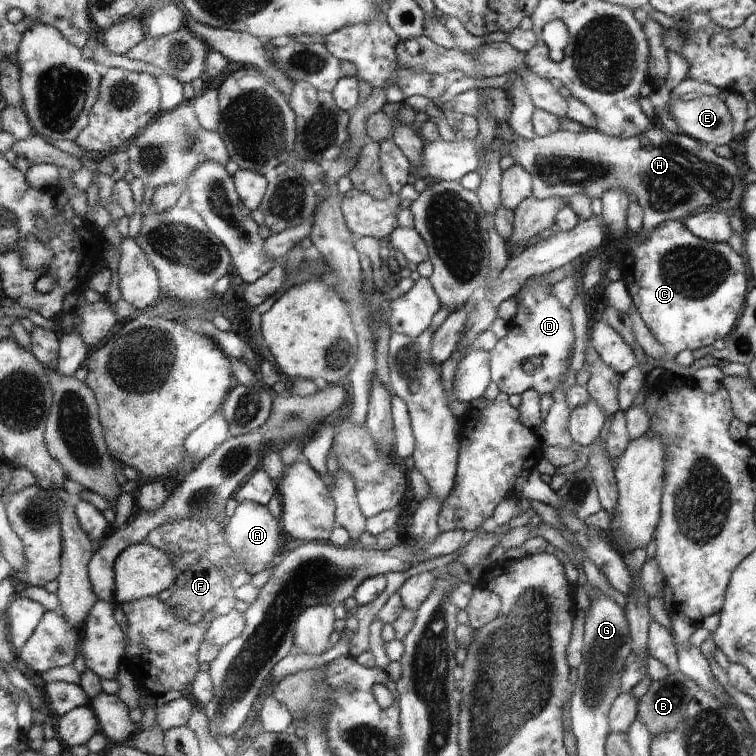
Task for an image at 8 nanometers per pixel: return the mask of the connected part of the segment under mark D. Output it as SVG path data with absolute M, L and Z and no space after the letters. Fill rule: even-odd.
M536 276L530 278L514 296L518 312L511 320L509 332L506 337L497 341L495 348L489 353L492 358L492 380L500 389L502 394L522 395L529 390L536 390L540 395L553 393L555 385L561 381L564 374L564 366L568 357L568 352L574 348L574 334L572 334L572 322L570 322L570 312L557 298L553 290L553 282L548 276Z

